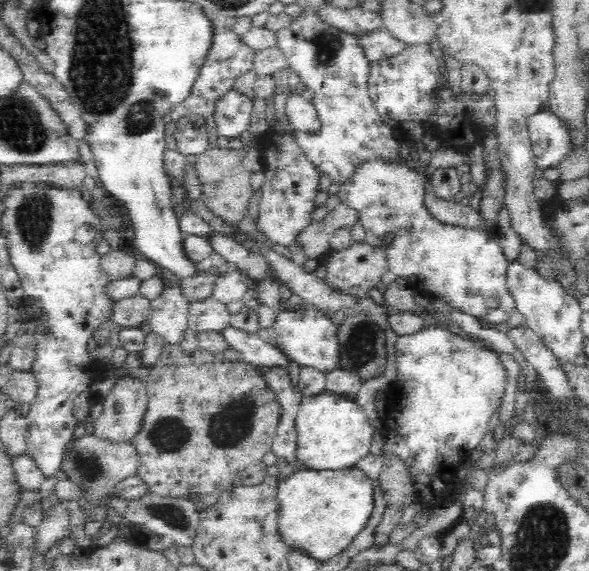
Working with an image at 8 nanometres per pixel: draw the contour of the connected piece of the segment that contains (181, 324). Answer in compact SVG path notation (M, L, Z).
M168 278L168 285L162 296L151 301L151 313L144 328L152 330L164 338L164 344L180 343L189 328L189 304L182 295L178 280Z

